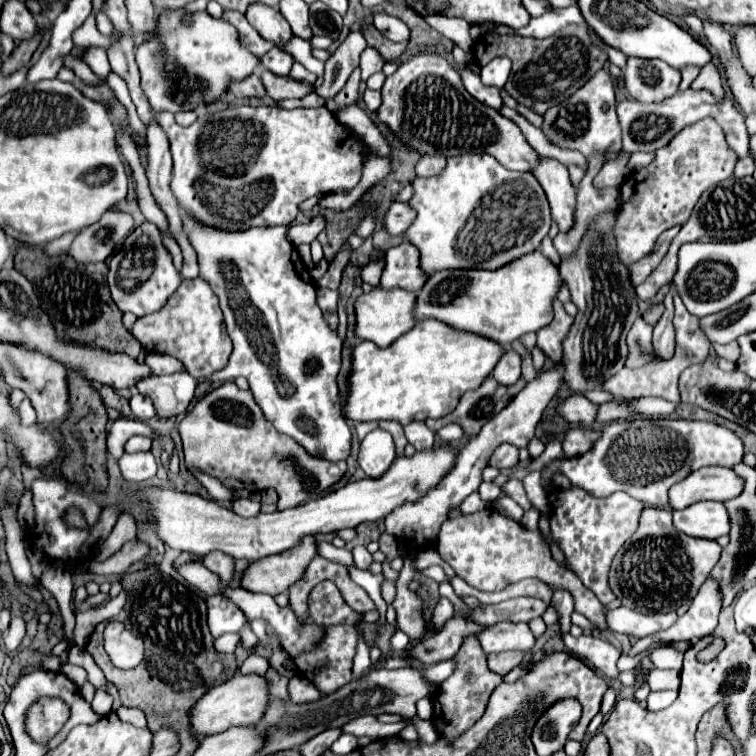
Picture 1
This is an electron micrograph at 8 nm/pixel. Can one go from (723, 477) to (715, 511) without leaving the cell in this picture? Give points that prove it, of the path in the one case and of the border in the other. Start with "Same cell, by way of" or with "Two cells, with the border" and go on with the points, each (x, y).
Two cells, with the border (673, 511), (683, 510), (683, 508), (688, 508), (689, 506), (691, 506), (691, 504), (701, 503), (702, 501), (721, 501), (725, 503)

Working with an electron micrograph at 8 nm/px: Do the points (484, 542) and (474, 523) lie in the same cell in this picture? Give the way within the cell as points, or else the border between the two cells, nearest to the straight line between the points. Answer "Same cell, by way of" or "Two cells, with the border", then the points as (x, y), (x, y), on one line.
Same cell, by way of (474, 534)

